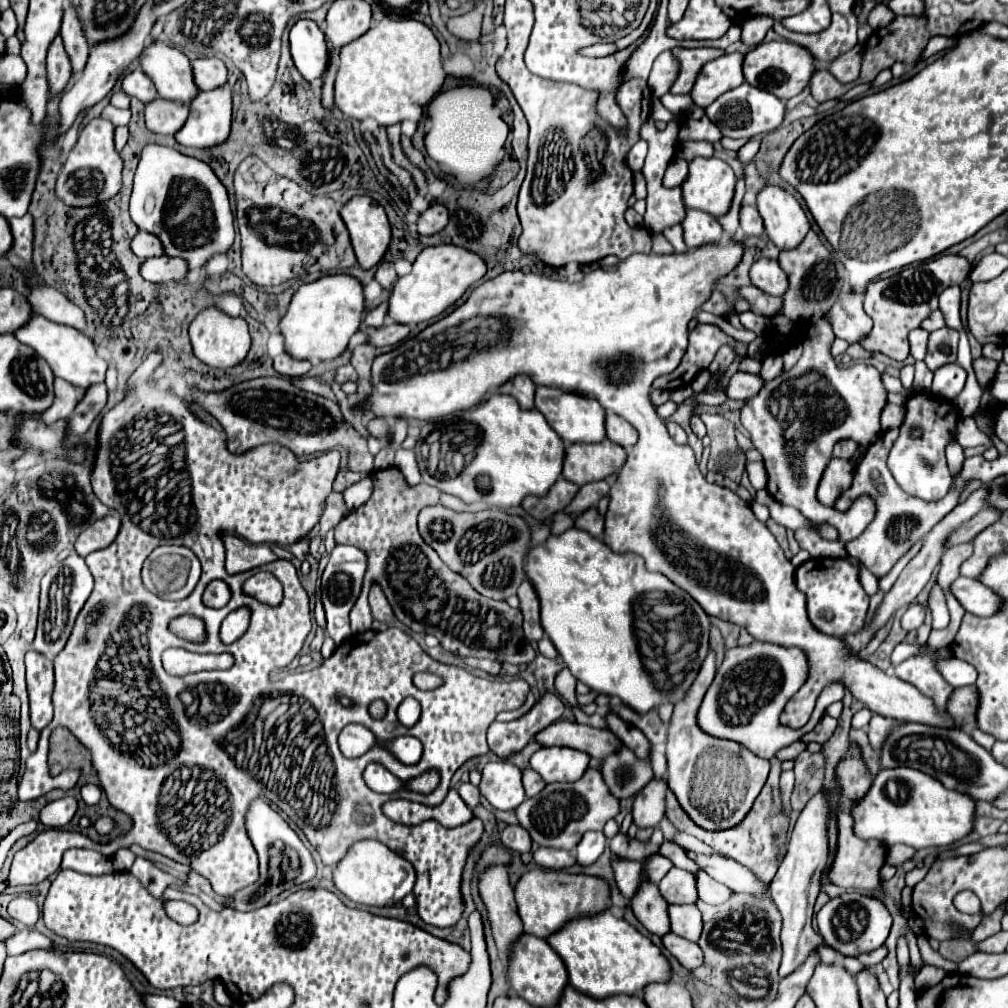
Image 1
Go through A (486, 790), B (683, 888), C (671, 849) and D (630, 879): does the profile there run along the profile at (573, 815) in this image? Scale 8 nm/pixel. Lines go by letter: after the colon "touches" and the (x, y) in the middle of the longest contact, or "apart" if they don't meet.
A: touches (520, 803)
B: apart
C: apart
D: apart

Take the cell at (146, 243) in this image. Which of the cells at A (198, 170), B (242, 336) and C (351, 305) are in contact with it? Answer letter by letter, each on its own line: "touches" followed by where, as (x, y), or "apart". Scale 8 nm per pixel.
A: touches (154, 236)
B: apart
C: apart

